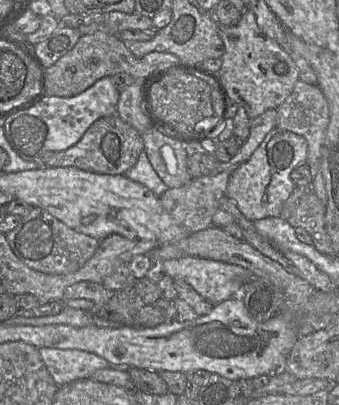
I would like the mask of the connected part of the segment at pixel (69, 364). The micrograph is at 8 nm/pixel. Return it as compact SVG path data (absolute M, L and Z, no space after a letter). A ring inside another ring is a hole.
M38 348L47 370L60 387L80 379L89 379L94 372L112 367L104 358L78 349Z

